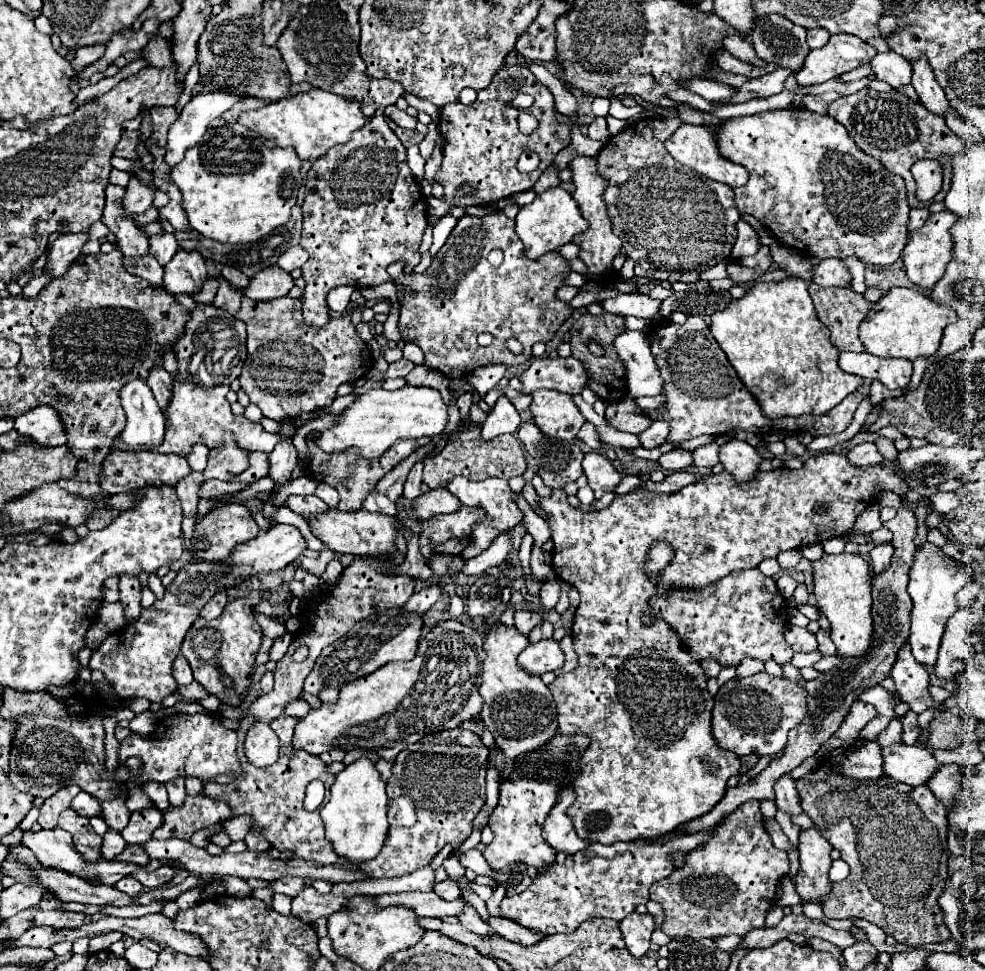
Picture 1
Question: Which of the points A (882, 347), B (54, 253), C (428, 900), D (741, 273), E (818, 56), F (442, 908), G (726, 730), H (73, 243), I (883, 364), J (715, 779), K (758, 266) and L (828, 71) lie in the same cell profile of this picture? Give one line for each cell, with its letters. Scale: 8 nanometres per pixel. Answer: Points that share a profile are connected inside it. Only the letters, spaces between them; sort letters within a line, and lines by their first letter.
A
B H
C F
D K
E L
G
I
J

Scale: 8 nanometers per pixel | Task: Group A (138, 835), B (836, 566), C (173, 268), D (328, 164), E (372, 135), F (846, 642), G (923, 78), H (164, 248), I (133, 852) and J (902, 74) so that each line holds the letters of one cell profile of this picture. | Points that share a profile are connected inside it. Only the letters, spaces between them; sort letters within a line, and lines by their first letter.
A
B F
C
D E
G
H
I
J

